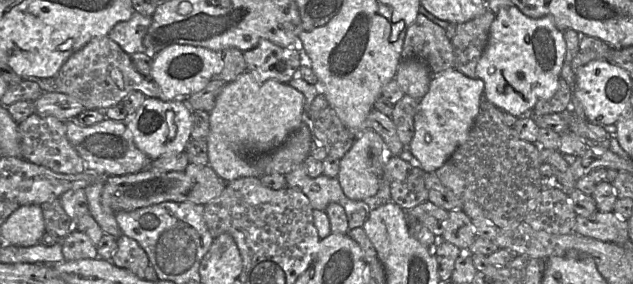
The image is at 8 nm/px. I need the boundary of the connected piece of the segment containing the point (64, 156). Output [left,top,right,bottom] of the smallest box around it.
[18,114,86,174]

